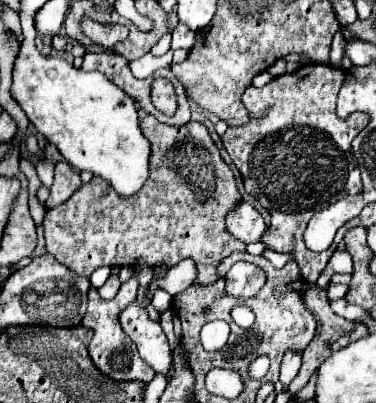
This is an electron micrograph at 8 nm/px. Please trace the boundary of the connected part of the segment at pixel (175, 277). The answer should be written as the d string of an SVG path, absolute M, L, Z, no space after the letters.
M182 260L180 264L176 264L176 268L170 268L164 276L154 276L148 290L146 290L146 302L150 304L152 295L158 288L170 292L172 296L184 292L188 286L194 284L194 262L192 260Z

